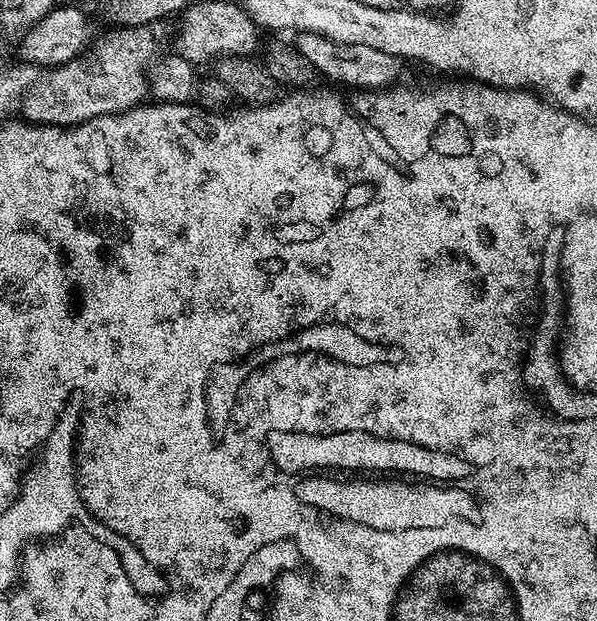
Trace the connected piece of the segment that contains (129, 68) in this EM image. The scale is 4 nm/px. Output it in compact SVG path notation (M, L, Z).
M150 25L114 27L102 40L94 39L71 62L48 69L23 97L24 119L30 125L72 126L138 107L149 92L147 73L159 56L155 29Z

